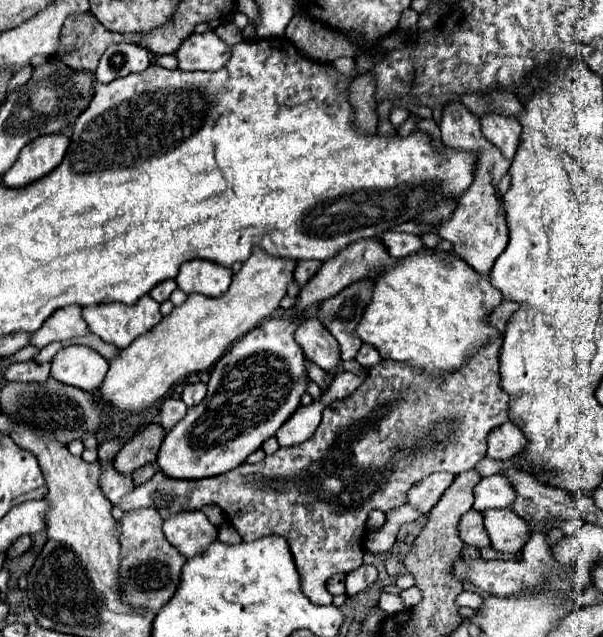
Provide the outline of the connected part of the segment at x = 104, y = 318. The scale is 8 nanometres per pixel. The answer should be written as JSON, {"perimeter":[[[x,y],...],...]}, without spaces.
{"perimeter":[[[143,296],[133,306],[111,302],[83,308],[83,320],[89,326],[89,332],[121,350],[127,348],[137,336],[157,326],[161,318],[159,304],[151,296]]]}

